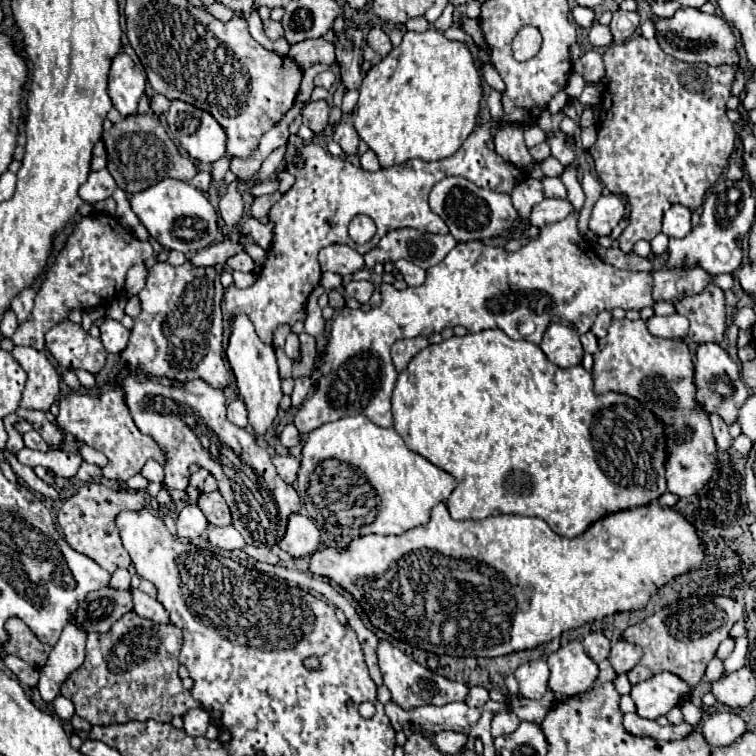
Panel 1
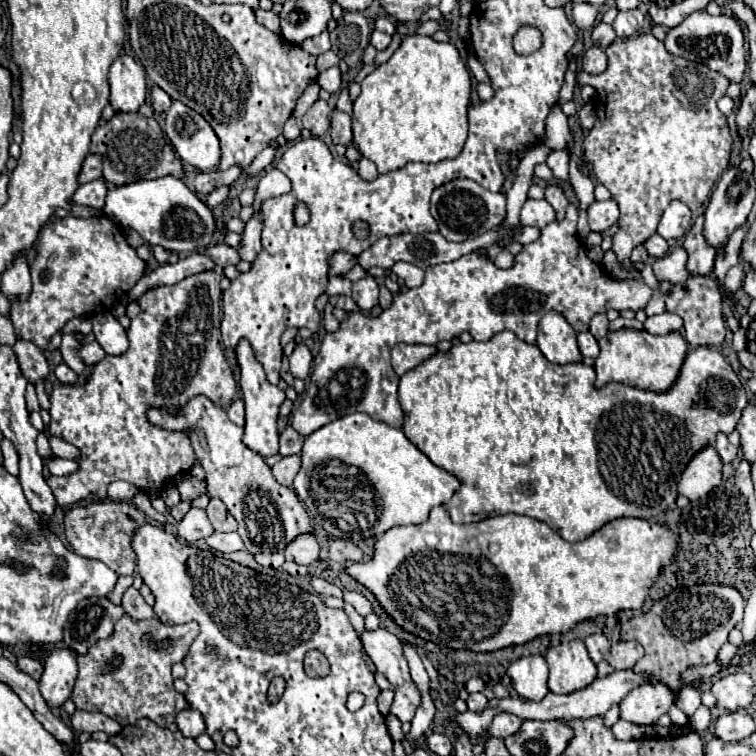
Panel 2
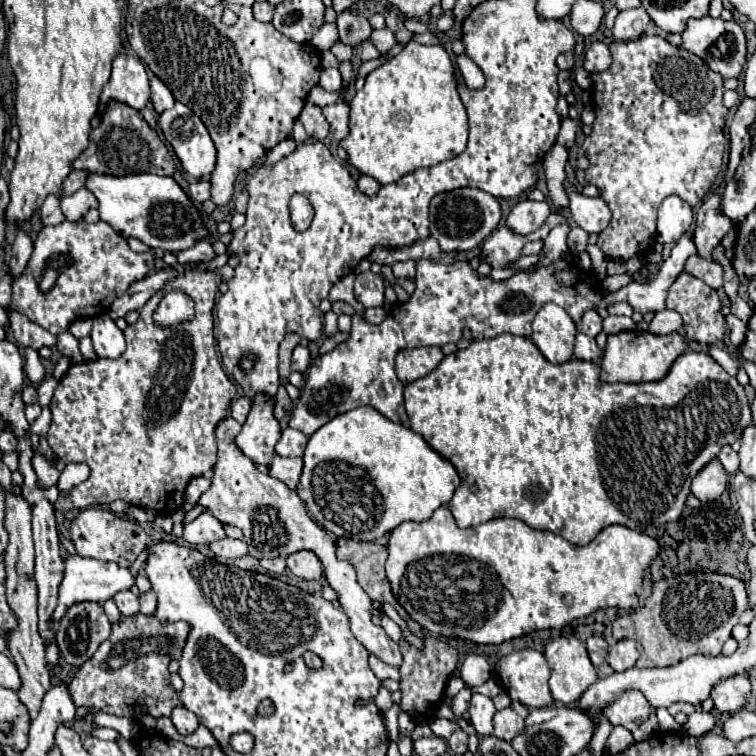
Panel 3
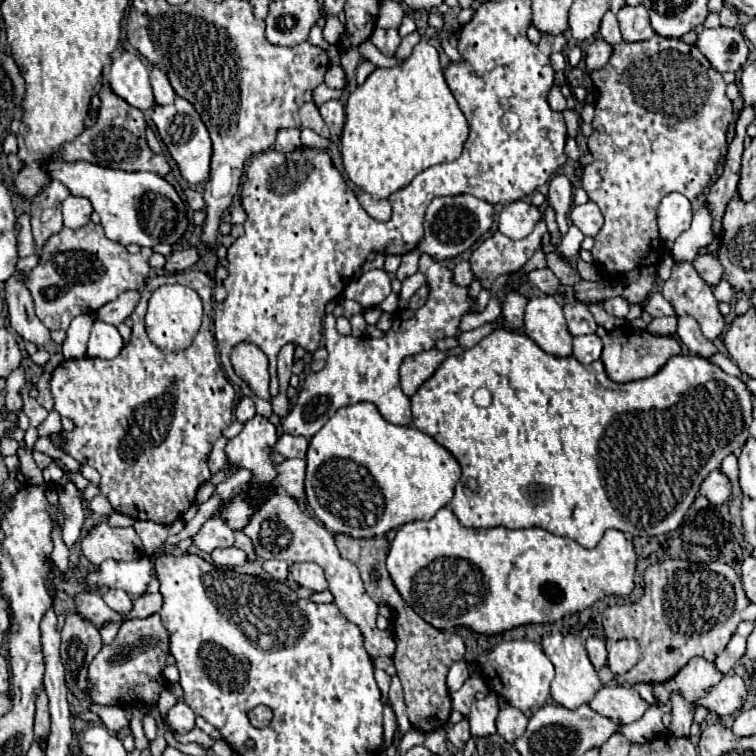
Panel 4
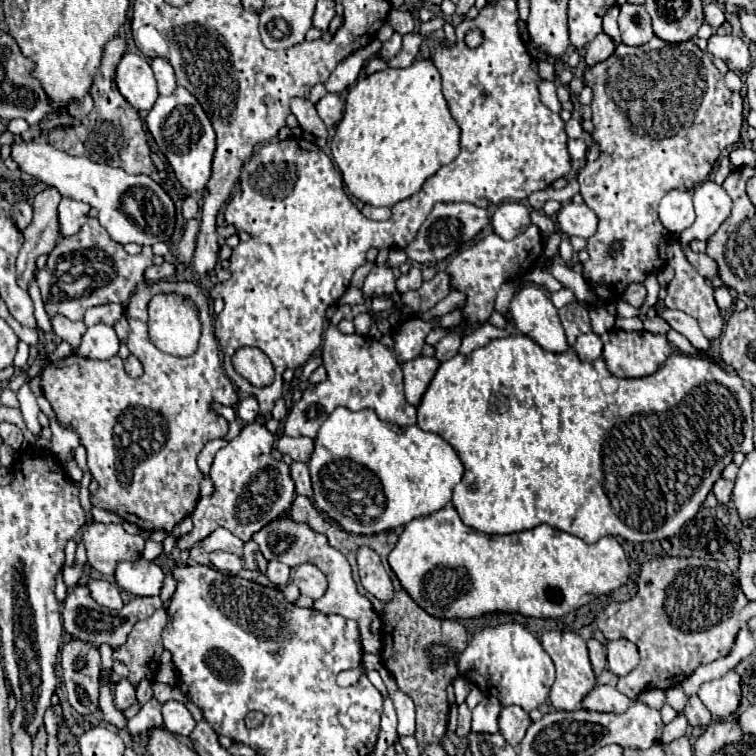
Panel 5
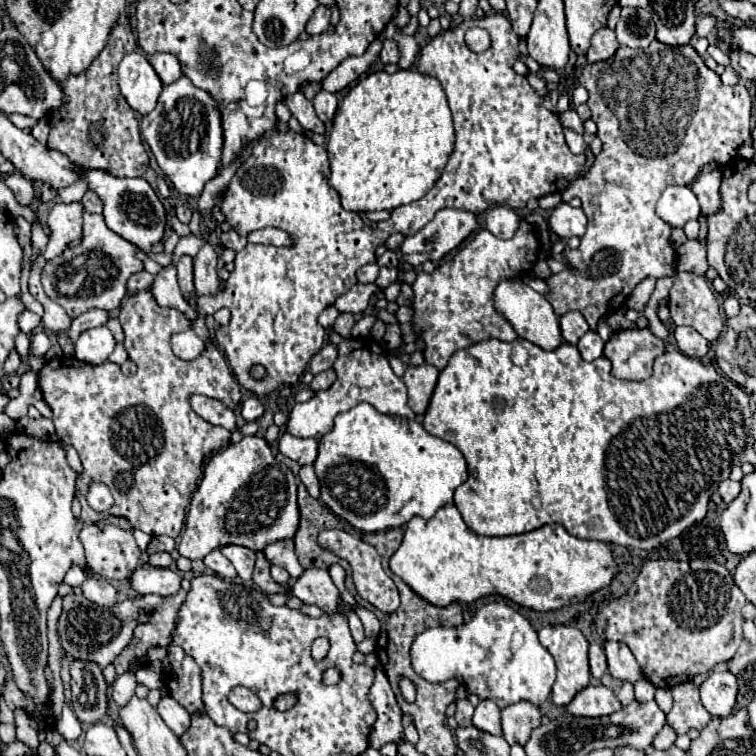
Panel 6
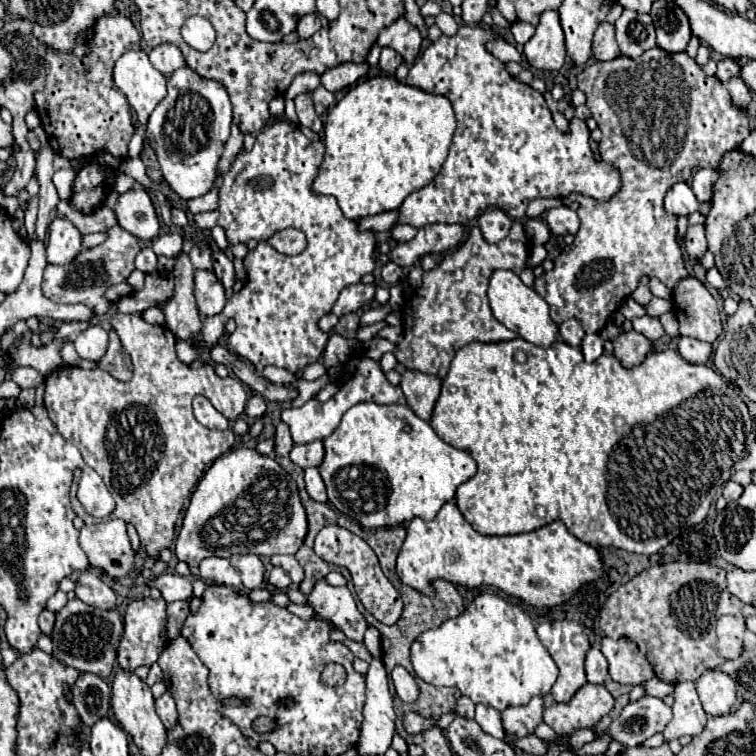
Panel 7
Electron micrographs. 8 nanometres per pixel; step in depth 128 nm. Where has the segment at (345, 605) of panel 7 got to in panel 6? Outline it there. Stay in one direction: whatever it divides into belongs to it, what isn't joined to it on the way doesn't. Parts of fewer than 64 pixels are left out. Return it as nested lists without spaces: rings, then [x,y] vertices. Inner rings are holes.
[[[306,568],[304,574],[292,584],[292,594],[300,598],[304,604],[316,604],[326,614],[338,612],[340,592],[334,586],[328,570],[322,568]],[[356,612],[348,614],[348,624],[350,624],[350,632],[352,632],[354,642],[360,644],[364,640],[364,626],[362,626],[362,622],[360,622],[360,618],[358,618]]]

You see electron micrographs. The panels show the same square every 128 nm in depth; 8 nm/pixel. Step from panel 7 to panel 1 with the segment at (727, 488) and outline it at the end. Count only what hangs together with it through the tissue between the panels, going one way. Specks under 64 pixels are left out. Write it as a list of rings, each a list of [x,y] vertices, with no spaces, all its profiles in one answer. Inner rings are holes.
[[[612,320],[604,346],[594,354],[594,392],[618,392],[640,400],[654,416],[664,420],[668,432],[668,490],[680,498],[688,498],[702,490],[716,470],[716,442],[708,414],[696,404],[692,354],[682,340],[664,340],[652,336],[644,320]]]

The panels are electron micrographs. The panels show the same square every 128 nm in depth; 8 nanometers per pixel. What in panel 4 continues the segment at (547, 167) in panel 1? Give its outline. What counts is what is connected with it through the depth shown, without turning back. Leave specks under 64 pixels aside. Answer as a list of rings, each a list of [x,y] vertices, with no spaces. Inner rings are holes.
[[[564,110],[564,120],[566,120],[566,128],[568,128],[568,136],[576,136],[578,128],[580,128],[580,118],[576,112],[572,110]],[[586,202],[570,210],[570,222],[578,226],[584,236],[596,236],[604,224],[604,216],[596,202]]]

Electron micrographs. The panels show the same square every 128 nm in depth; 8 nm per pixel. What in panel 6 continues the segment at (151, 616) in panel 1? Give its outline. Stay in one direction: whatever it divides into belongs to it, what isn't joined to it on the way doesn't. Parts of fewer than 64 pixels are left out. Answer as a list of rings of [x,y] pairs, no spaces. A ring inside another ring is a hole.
[[[88,578],[82,584],[82,594],[90,602],[94,602],[94,604],[98,604],[102,608],[110,608],[118,600],[116,598],[116,588],[108,580],[104,580],[104,578]]]

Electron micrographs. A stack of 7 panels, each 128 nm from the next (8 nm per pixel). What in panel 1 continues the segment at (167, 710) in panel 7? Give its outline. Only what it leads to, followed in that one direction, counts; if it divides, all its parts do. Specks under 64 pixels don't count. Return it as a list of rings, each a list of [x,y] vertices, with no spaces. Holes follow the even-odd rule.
[[[194,708],[184,716],[184,730],[188,736],[204,736],[210,724],[210,716],[202,708]]]

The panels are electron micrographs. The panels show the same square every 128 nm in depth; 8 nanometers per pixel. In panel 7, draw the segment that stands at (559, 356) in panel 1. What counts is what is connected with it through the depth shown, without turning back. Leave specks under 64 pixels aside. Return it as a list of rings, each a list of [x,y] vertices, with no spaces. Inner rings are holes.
[[[496,270],[490,278],[488,300],[490,300],[490,308],[492,308],[492,314],[496,316],[496,320],[502,322],[508,330],[516,332],[520,338],[524,338],[540,348],[550,348],[556,342],[558,326],[554,324],[554,320],[548,314],[546,300],[540,294],[536,294],[534,288],[526,286],[518,278],[518,274],[514,274],[510,270]]]

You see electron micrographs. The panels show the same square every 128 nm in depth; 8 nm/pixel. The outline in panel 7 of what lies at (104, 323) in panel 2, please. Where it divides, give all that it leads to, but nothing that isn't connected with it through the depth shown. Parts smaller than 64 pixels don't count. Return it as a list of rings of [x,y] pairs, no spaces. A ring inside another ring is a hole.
[[[90,326],[88,330],[80,332],[80,336],[74,340],[76,352],[86,358],[98,362],[108,348],[108,332],[102,326]]]

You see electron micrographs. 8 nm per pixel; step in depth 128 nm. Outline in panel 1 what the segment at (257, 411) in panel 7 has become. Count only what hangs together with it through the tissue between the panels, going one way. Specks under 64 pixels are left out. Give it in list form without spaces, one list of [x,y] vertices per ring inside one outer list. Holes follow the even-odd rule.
[[[232,400],[228,404],[228,422],[240,426],[240,428],[246,428],[248,426],[248,418],[246,418],[246,404],[242,400]]]

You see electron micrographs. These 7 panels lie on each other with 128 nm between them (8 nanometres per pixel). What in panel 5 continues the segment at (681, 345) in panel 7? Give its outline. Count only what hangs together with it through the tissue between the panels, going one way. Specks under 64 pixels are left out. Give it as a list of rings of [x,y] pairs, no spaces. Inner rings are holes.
[[[666,306],[660,308],[660,316],[676,330],[680,332],[682,336],[686,336],[692,346],[696,346],[698,350],[708,350],[710,348],[710,340],[702,334],[700,326],[696,324],[696,320],[692,316],[688,316],[686,312],[680,312],[680,310],[670,310]]]

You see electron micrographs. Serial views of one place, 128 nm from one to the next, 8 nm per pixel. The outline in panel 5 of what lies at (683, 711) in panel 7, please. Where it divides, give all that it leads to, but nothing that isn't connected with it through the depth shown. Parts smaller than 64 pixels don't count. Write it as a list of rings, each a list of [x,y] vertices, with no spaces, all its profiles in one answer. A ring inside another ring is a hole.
[[[690,696],[690,698],[688,698],[688,704],[686,704],[686,708],[684,708],[684,714],[686,714],[690,726],[706,726],[706,724],[710,724],[710,720],[712,720],[708,708],[700,702],[698,696]]]

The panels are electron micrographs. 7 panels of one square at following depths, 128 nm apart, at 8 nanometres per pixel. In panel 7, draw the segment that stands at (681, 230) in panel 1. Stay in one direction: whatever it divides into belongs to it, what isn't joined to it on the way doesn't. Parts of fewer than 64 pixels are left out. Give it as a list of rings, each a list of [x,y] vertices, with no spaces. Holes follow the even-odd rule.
[[[686,182],[674,184],[664,198],[664,210],[674,216],[688,216],[698,210],[698,204],[700,202],[696,200],[694,192],[690,190],[690,186]]]

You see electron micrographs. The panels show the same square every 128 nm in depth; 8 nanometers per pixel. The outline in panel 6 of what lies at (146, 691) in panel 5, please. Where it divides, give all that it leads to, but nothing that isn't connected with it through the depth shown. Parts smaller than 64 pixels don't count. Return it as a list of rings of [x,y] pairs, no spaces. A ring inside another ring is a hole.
[[[142,666],[138,672],[136,672],[136,680],[138,684],[144,684],[148,690],[156,690],[156,688],[162,688],[164,686],[164,678],[160,674],[156,674],[152,668],[148,666]]]

